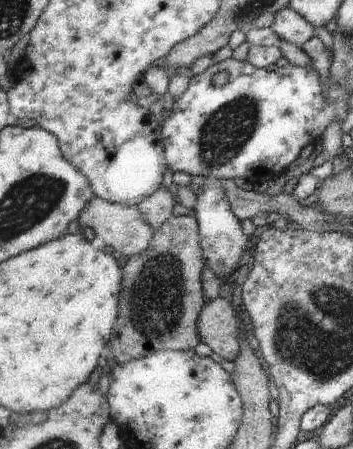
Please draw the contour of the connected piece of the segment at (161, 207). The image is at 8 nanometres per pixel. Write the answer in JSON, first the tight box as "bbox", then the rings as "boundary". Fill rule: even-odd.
{"bbox":[139,187,177,231],"boundary":[[[174,187],[164,188],[149,196],[139,207],[145,214],[145,220],[157,231],[174,217],[174,206],[177,202]]]}

